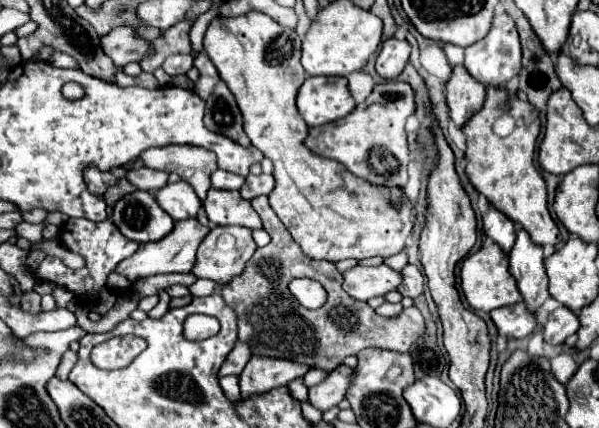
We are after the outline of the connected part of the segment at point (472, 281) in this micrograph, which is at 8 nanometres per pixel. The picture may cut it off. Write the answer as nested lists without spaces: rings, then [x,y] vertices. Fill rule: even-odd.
[[[495,243],[483,245],[477,253],[463,259],[461,289],[463,289],[463,295],[465,295],[467,303],[475,311],[485,311],[487,313],[491,309],[521,303],[519,291],[515,289],[515,279],[511,277],[511,273],[507,273],[507,257],[503,257],[503,253],[499,253],[499,247]]]

